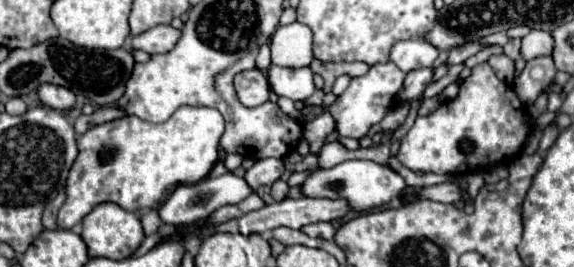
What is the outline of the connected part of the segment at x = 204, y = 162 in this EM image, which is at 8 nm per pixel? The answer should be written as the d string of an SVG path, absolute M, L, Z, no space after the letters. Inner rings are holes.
M178 107L174 115L164 123L150 123L136 115L126 115L102 125L92 127L84 135L78 135L78 157L70 169L66 181L66 201L58 213L58 229L76 227L96 205L112 201L126 211L138 211L142 207L156 207L166 189L180 183L198 183L204 179L218 161L220 137L224 133L224 117L212 107Z

